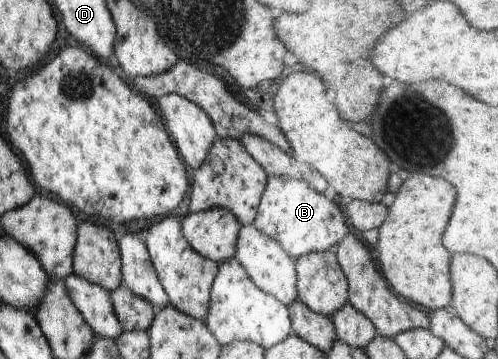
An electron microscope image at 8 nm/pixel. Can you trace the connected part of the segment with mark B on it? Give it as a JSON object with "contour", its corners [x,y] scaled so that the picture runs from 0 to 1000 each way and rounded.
{"contour":[[[536,490],[536,513],[508,616],[510,632],[552,666],[590,724],[612,705],[671,694],[703,643],[677,557],[659,554],[620,510],[570,490]]]}

